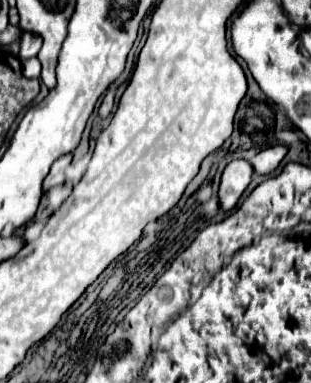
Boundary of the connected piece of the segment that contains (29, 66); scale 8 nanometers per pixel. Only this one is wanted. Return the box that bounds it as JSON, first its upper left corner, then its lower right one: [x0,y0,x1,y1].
[23,57,41,79]

